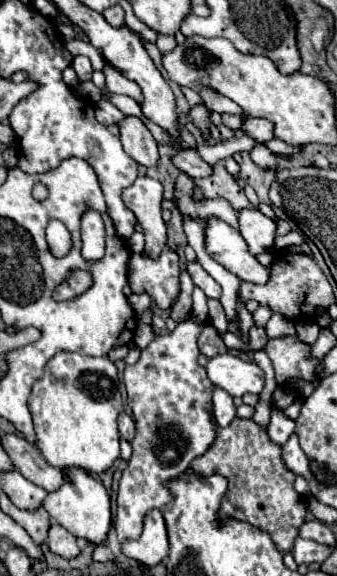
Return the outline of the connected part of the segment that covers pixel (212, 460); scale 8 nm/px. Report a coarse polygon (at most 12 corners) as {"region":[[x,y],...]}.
{"region":[[251,418],[217,426],[191,466],[223,474],[223,516],[293,550],[307,504]]}

